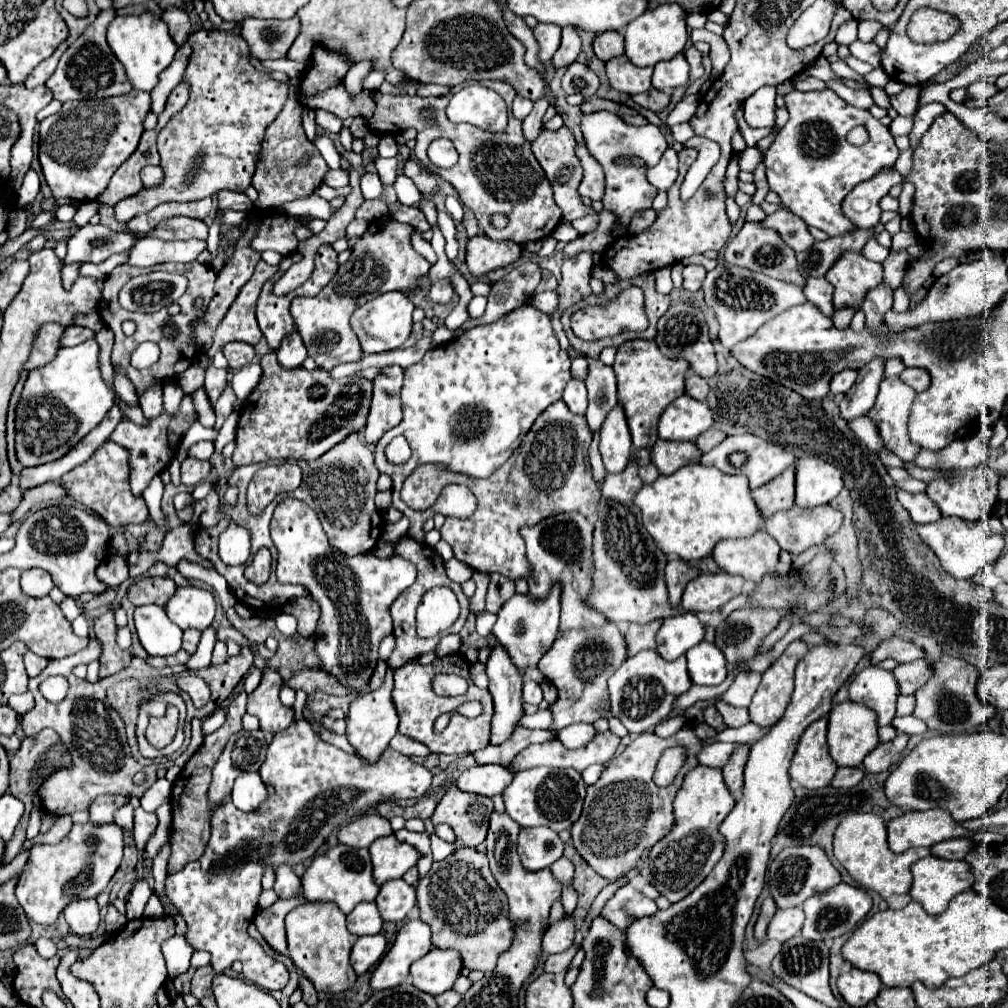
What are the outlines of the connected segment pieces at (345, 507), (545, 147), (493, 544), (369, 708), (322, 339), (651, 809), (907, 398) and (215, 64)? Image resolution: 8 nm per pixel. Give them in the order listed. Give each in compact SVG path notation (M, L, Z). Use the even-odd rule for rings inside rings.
M351 434L343 444L337 444L315 462L299 460L297 464L303 470L303 482L291 492L291 496L307 500L307 504L317 512L331 546L339 548L347 556L369 552L381 536L381 522L373 504L379 470L375 468L373 452L369 452L361 442L359 434Z
M561 126L559 130L547 130L543 128L543 132L533 140L533 154L539 160L541 168L545 170L553 192L555 192L555 202L563 212L563 222L573 222L575 218L581 218L585 214L596 213L592 206L586 206L581 202L581 196L577 192L577 186L581 184L583 178L583 168L581 168L581 160L575 156L575 138L573 132L567 126Z
M563 400L551 404L533 424L513 456L489 478L475 480L471 476L455 476L447 468L421 466L403 484L400 495L414 510L426 510L436 502L443 486L449 483L465 484L477 496L477 510L469 518L447 518L441 536L451 544L455 558L469 564L473 570L491 574L487 592L487 612L497 610L515 594L515 580L531 578L531 564L527 564L525 542L519 536L519 528L525 528L525 520L539 522L547 516L563 512L579 512L593 516L601 498L599 486L591 478L591 466L585 462L585 454L591 444L591 432L585 416L569 412Z
M389 670L383 688L375 692L365 692L359 694L351 704L349 704L349 714L347 714L347 740L353 744L357 754L365 758L367 762L375 762L381 752L389 746L389 740L398 732L399 716L395 712L395 702L391 700L393 692L393 680L389 688Z
M391 216L373 220L369 224L369 232L365 234L357 246L349 262L339 266L335 278L325 286L315 298L295 298L291 302L291 316L295 320L297 332L303 336L303 344L313 360L323 358L325 370L335 368L343 362L355 362L361 358L361 348L355 332L349 326L349 318L353 310L367 300L379 296L377 290L407 290L413 288L419 276L425 276L431 268L429 260L417 254L409 244L411 228L393 220ZM317 354L317 356L315 356Z
M685 724L675 736L669 738L659 738L655 732L643 732L605 766L601 778L587 788L583 814L571 828L573 846L597 874L611 880L623 876L625 872L637 866L641 854L647 848L651 848L671 830L673 798L681 788L685 774L699 766L697 754L701 752L701 748L703 740L695 734L691 724ZM677 744L689 750L687 768L681 768L681 772L669 788L657 788L651 780L657 760L665 748Z
M891 376L881 382L877 402L867 414L877 424L885 446L907 462L913 462L921 450L917 444L911 444L911 438L907 436L907 420L913 400L915 390L901 384L899 376Z
M195 30L189 36L191 60L183 82L189 84L189 102L159 132L157 148L165 180L159 188L145 188L137 196L115 204L115 220L127 224L137 214L163 202L189 202L213 196L219 190L243 192L251 184L265 128L289 98L289 84L273 80L249 62L245 40L229 32Z

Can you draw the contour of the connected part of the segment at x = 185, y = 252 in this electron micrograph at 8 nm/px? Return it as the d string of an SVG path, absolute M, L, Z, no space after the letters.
M155 238L143 240L137 242L137 246L131 252L129 264L133 266L153 266L159 262L193 262L203 250L207 250L205 240L183 240L183 242L181 240L165 242Z

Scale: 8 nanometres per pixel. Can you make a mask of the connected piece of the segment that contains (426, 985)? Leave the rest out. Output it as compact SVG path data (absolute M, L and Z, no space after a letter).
M433 948L431 952L427 952L427 956L411 964L411 982L421 992L437 996L453 986L453 982L461 974L461 968L463 964L459 952L451 948L447 950Z

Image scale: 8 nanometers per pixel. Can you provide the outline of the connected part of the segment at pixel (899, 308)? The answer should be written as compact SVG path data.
M901 284L894 292L892 310L898 313L905 312L910 306L910 301L910 297Z

